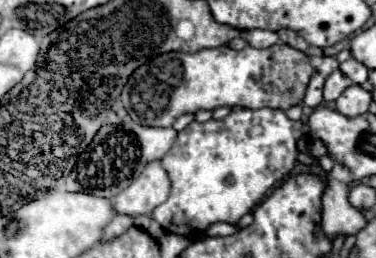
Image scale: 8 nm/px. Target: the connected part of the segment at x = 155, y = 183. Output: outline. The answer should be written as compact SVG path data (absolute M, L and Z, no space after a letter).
M150 162L136 182L122 190L114 200L114 210L126 216L150 216L170 194L170 180L160 162Z

